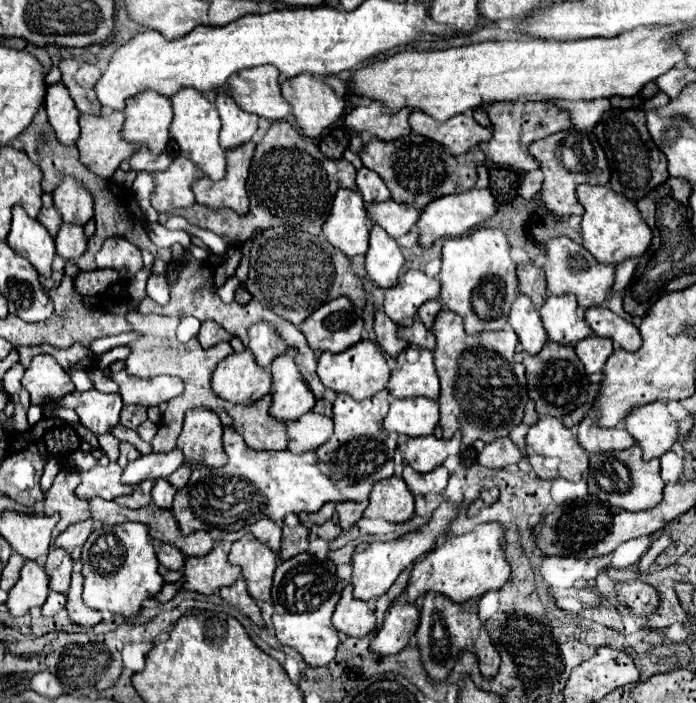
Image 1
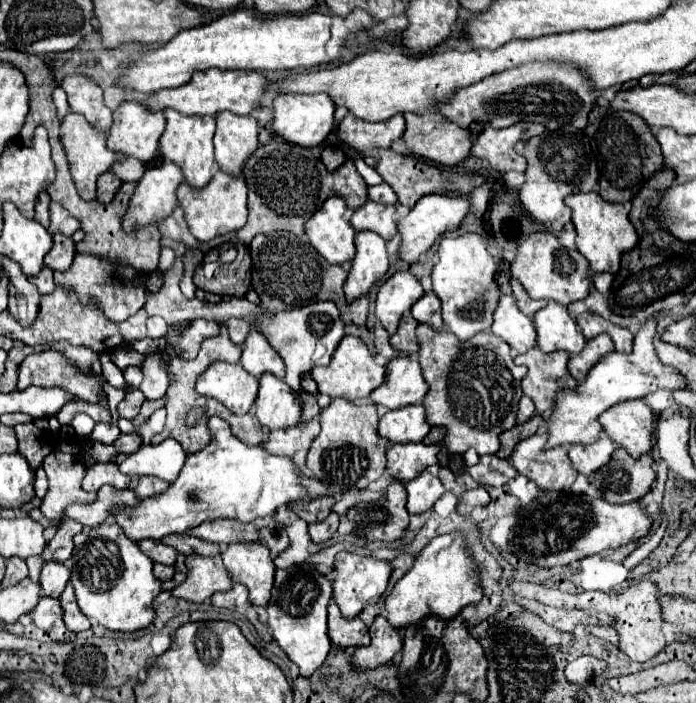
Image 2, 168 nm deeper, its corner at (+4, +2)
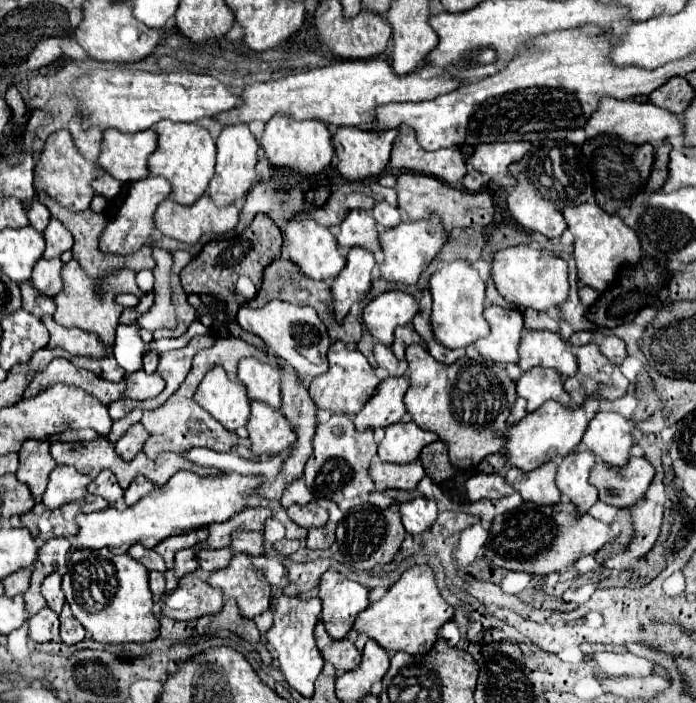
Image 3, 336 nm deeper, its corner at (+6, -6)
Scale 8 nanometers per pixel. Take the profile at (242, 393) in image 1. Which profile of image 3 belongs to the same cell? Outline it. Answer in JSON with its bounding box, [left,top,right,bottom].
[194,367,250,431]

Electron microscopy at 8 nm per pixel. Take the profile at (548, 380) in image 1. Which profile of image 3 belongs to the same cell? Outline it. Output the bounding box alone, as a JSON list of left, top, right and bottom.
[516,367,570,411]

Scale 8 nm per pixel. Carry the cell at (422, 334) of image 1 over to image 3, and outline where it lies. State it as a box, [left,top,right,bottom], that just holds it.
[392,325,424,359]

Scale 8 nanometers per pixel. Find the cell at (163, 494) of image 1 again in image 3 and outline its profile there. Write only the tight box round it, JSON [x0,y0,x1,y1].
[124,477,156,505]

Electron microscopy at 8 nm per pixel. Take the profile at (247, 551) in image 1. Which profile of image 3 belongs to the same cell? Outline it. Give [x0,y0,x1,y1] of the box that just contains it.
[208,553,270,619]

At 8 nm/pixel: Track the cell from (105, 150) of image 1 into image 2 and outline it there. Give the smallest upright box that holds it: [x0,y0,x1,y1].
[60,111,116,199]

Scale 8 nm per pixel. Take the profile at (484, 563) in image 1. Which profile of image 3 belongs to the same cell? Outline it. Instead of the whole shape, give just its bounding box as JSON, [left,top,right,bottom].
[354,565,454,655]

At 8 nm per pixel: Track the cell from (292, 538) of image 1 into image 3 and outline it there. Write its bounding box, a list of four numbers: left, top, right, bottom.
[230,531,264,555]

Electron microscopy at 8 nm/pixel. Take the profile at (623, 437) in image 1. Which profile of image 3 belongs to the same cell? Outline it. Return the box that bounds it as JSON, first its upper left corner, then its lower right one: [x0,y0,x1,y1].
[556,449,598,515]

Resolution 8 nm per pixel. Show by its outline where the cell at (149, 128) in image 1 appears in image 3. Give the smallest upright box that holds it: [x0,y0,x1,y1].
[98,129,158,183]

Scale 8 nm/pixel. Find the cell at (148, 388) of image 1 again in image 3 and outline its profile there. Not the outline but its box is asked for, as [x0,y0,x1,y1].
[124,369,164,399]

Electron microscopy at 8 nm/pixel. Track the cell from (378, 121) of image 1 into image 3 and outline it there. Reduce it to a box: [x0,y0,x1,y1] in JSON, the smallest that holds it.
[332,127,398,181]

